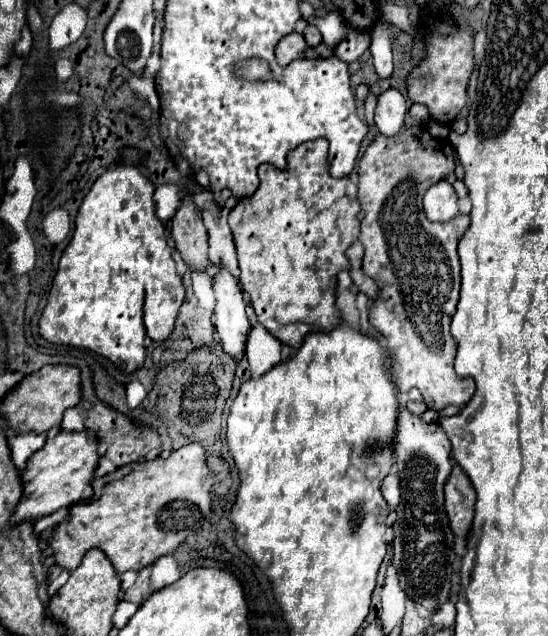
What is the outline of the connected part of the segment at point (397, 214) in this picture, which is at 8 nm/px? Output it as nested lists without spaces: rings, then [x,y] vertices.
[[[423,126],[403,128],[393,138],[377,134],[357,166],[357,174],[359,174],[357,198],[365,212],[365,218],[361,222],[361,234],[359,234],[359,242],[365,246],[363,272],[377,282],[381,294],[381,298],[379,294],[375,296],[369,308],[369,324],[385,336],[385,348],[391,358],[391,374],[395,386],[401,392],[409,392],[409,388],[417,386],[425,398],[425,404],[431,410],[443,410],[449,404],[465,406],[475,394],[475,380],[461,378],[453,370],[457,342],[449,330],[461,288],[457,242],[461,240],[469,224],[433,224],[431,220],[427,220],[421,204],[425,190],[431,184],[443,180],[447,174],[451,174],[453,168],[455,168],[455,156],[451,142],[433,138]]]

